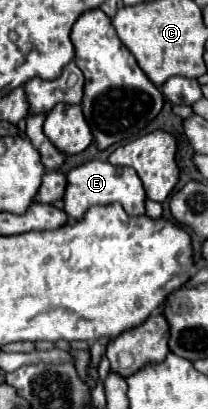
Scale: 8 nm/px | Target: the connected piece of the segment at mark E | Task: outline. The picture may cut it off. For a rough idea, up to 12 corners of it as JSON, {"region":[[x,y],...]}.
{"region":[[88,161],[68,173],[64,211],[122,203],[146,213],[136,169]]}

